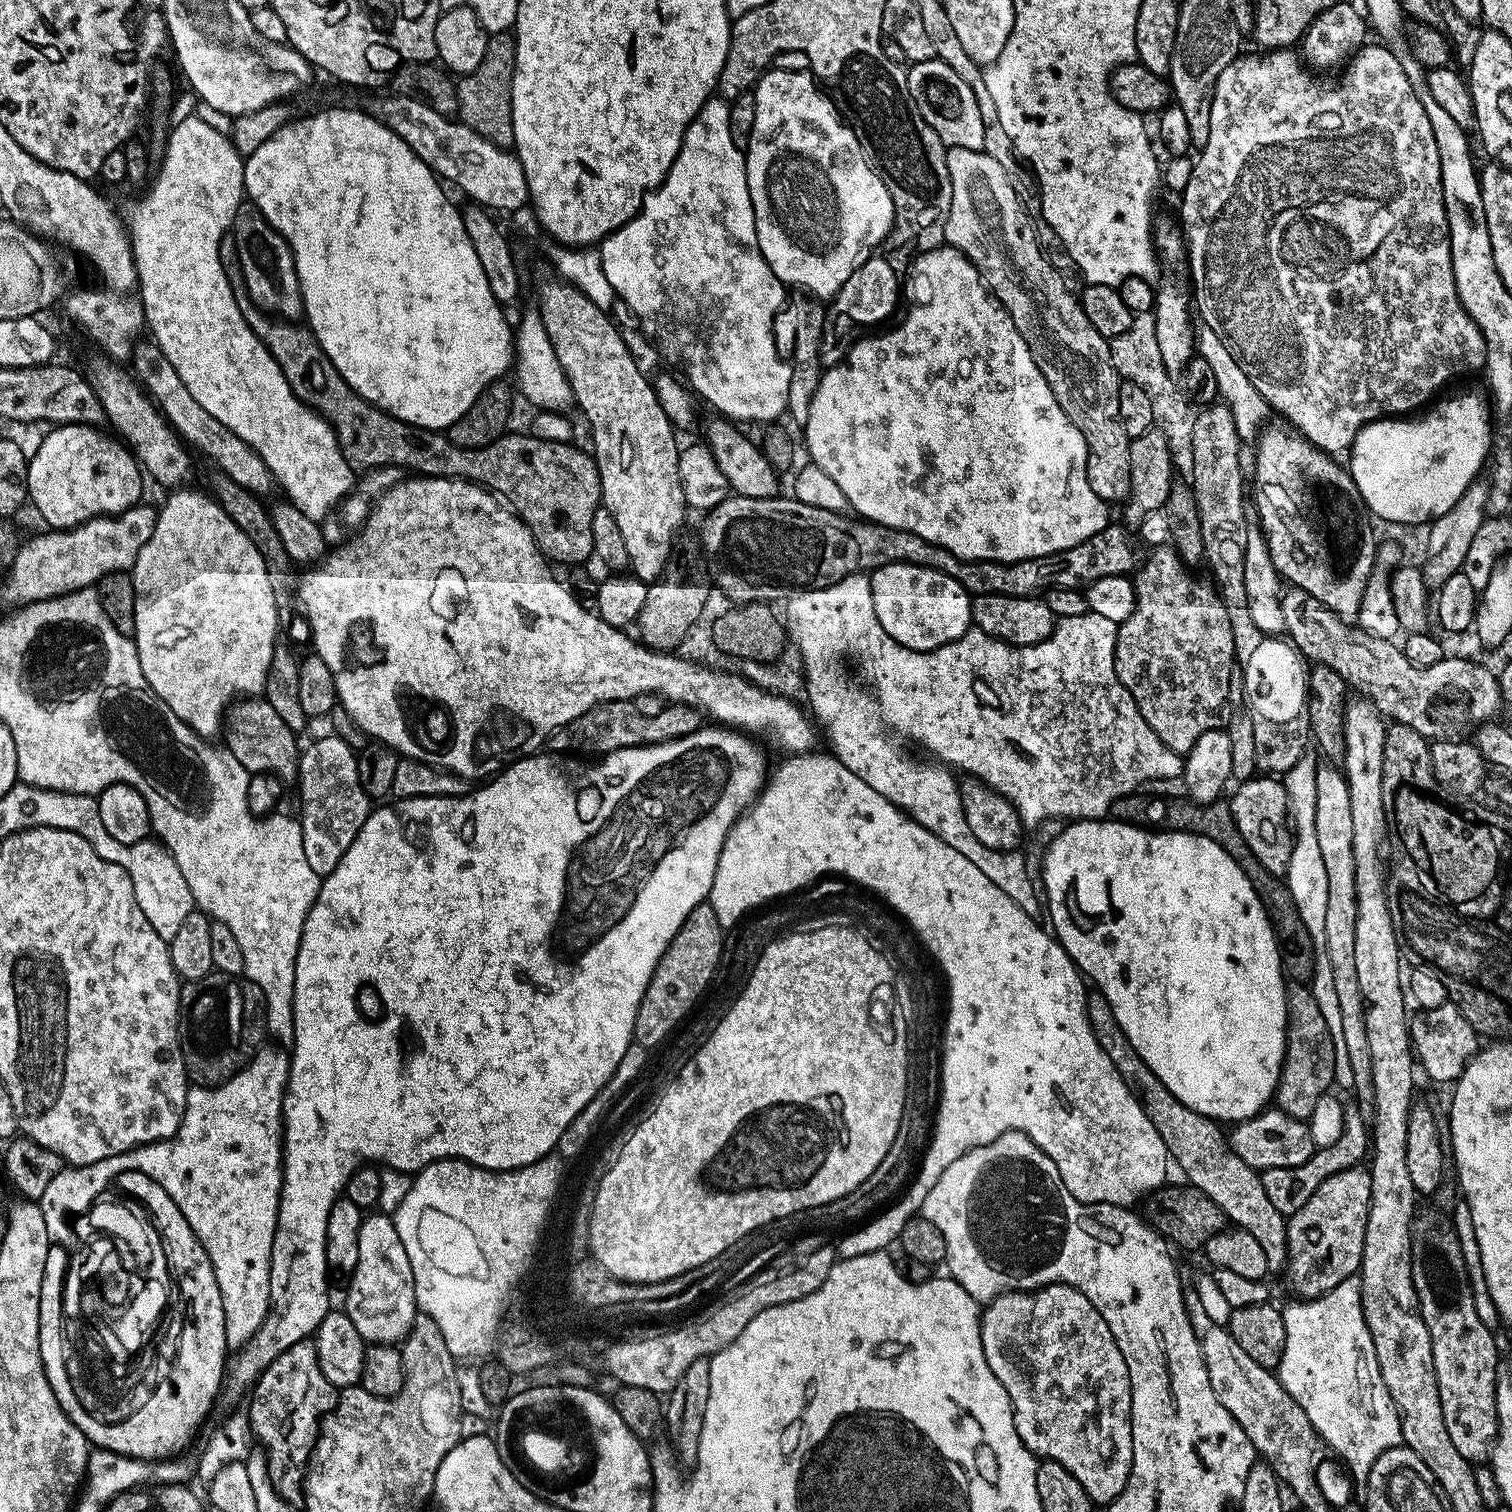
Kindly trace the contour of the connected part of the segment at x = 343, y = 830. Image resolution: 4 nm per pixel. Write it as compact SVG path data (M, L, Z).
M324 736L316 740L298 756L298 785L300 784L300 813L302 826L302 850L306 850L306 862L320 877L329 876L338 866L342 854L354 842L362 822L373 811L373 801L362 790L358 778L357 753L344 740L336 736Z

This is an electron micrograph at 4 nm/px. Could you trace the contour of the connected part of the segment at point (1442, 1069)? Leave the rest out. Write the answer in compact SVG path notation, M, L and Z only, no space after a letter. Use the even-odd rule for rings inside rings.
M1451 1002L1437 1008L1417 1011L1410 1020L1410 1035L1412 1051L1423 1075L1425 1072L1436 1084L1451 1085L1455 1082L1478 1051L1476 1031L1470 1026L1470 1022L1466 1022L1466 1018L1462 1018L1456 1005Z

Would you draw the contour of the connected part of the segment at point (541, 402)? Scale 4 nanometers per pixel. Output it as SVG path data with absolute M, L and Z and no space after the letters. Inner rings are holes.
M531 310L517 323L514 328L514 372L516 368L516 384L520 392L536 408L549 408L552 412L540 412L530 422L529 435L539 440L554 442L555 444L569 443L574 430L571 422L554 412L573 403L572 387L558 362L558 354L554 354L554 346L542 326L539 311Z

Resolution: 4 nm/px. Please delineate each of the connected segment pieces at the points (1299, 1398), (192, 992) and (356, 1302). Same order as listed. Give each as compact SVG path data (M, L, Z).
M1359 1275L1346 1278L1334 1290L1317 1300L1296 1298L1293 1301L1293 1304L1283 1305L1282 1308L1286 1326L1282 1368L1292 1375L1284 1376L1282 1381L1295 1402L1302 1406L1310 1418L1319 1439L1350 1466L1356 1488L1354 1496L1357 1501L1362 1502L1366 1498L1370 1468L1385 1450L1401 1447L1404 1435L1400 1425L1400 1412L1396 1403L1388 1397L1388 1391L1380 1377L1374 1342L1366 1324L1364 1307L1360 1304Z
M213 971L212 975L201 980L187 981L180 989L180 1053L184 1056L184 1069L188 1071L189 1081L196 1086L215 1086L223 1084L229 1080L235 1072L240 1072L252 1057L256 1055L258 1049L266 1040L266 1009L264 1006L264 995L257 984L250 979L240 976L227 976L224 972Z
M368 1214L361 1219L358 1266L352 1271L347 1284L346 1311L360 1337L372 1344L395 1345L403 1341L417 1318L418 1309L410 1258L406 1258L406 1246L402 1246L402 1238L398 1238L396 1222L391 1215Z

